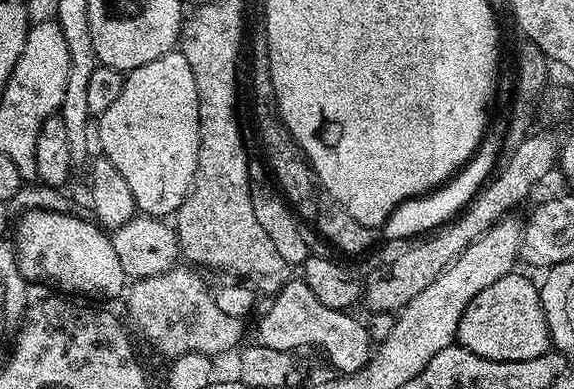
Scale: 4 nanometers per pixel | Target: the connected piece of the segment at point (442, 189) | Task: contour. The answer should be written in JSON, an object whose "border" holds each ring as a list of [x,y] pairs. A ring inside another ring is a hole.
{"border":[[[494,127],[487,128],[482,135],[482,144],[479,145],[474,156],[449,181],[439,185],[437,189],[424,193],[420,197],[411,197],[404,204],[396,206],[392,215],[388,215],[386,224],[381,226],[381,236],[387,242],[421,237],[437,229],[438,226],[446,224],[455,215],[461,213],[470,204],[470,200],[478,194],[479,189],[487,184],[491,174],[495,172],[494,160],[497,159],[498,148],[502,145],[502,135],[504,139],[502,129],[500,131]]]}

